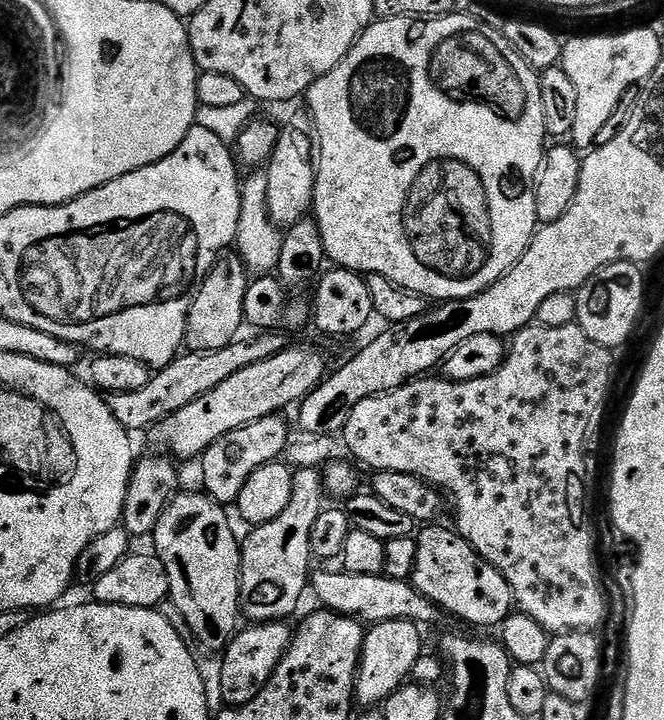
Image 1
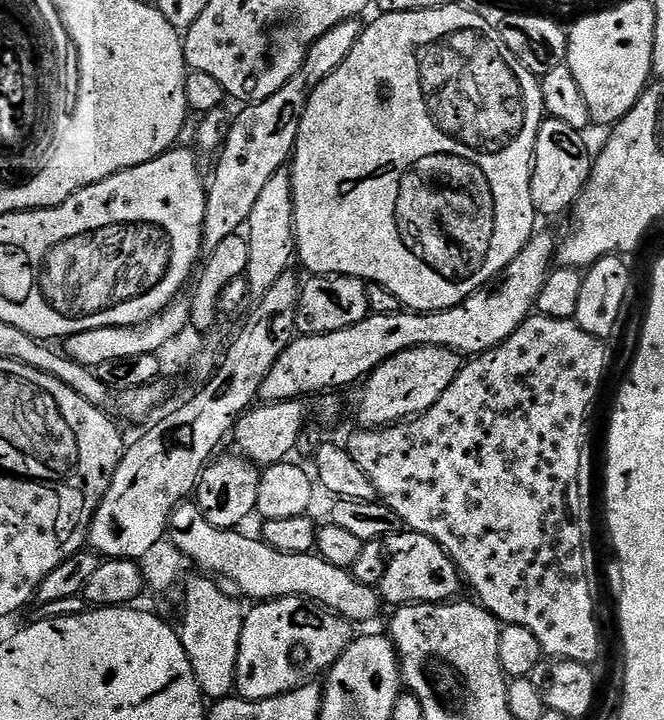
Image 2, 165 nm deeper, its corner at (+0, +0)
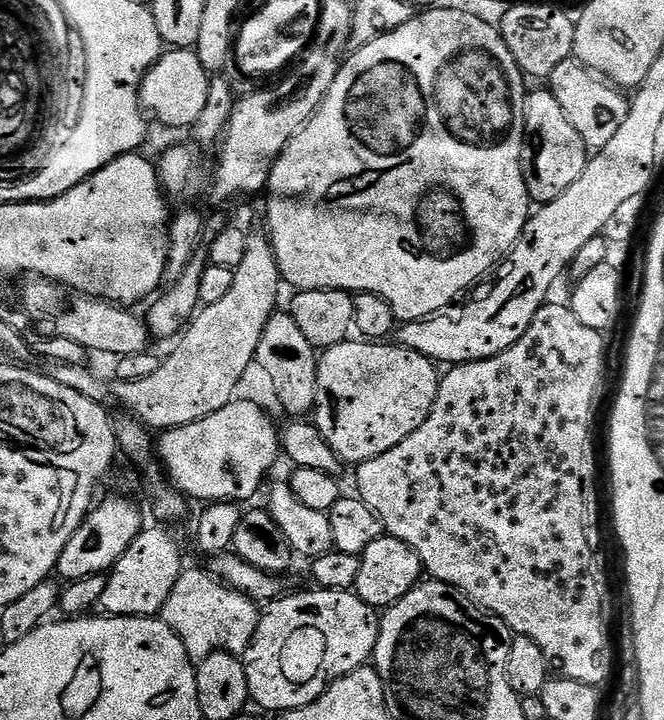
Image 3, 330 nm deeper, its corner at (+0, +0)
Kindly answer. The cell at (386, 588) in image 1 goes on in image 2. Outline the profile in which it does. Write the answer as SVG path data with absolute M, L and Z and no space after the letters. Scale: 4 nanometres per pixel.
M185 502L172 511L166 536L185 561L193 560L200 567L197 569L209 577L229 580L233 584L231 587L241 597L249 596L252 602L302 596L305 600L314 600L324 608L337 612L349 622L372 620L382 609L379 591L362 586L362 582L358 582L349 569L330 566L330 562L312 552L282 554L282 550L274 550L274 546L267 544L263 538L256 537L255 540L247 536L244 530L210 526L200 505L195 502Z

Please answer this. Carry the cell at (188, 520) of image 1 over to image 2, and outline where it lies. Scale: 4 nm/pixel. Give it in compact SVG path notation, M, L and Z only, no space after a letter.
M196 574L184 588L184 621L178 624L180 641L194 670L194 678L201 693L212 702L233 695L236 686L238 646L246 615L245 609L240 609L241 601L231 591L223 592L219 586L221 587L215 579Z

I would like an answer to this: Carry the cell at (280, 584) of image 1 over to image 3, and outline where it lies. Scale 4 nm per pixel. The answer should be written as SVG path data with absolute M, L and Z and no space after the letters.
M283 310L273 312L270 322L266 322L266 330L262 330L262 338L258 342L258 350L254 361L255 367L264 371L266 379L272 383L272 392L276 400L289 412L289 417L304 418L315 409L318 394L318 359L317 349L306 342L302 330L298 330L298 322Z

